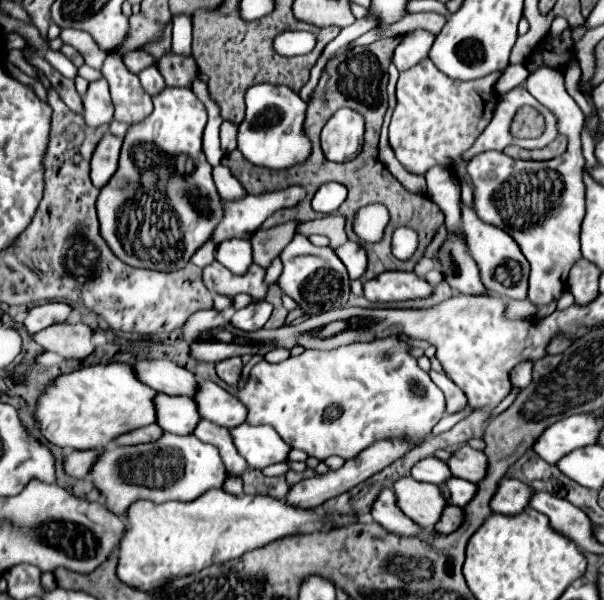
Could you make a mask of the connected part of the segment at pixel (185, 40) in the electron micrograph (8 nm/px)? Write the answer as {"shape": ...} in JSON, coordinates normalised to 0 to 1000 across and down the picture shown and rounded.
{"shape":[[[288,27],[288,67],[285,67],[285,83],[301,93],[318,93],[318,33],[311,27]]]}

